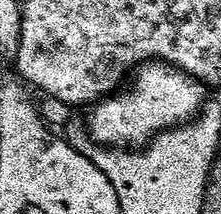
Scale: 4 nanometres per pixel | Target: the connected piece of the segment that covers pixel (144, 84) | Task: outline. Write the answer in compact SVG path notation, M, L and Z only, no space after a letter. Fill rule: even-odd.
M158 61L142 64L130 83L128 91L123 89L112 93L90 108L91 116L86 126L91 126L103 138L100 140L114 141L119 145L146 144L160 131L170 131L172 127L194 119L205 102L204 84L176 67L168 67Z

